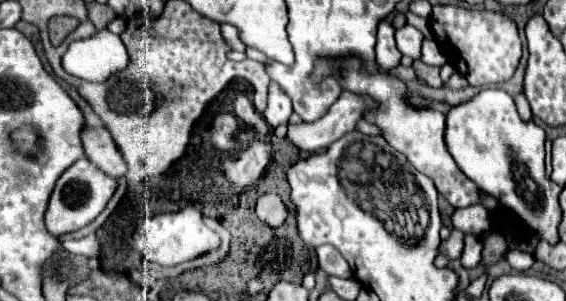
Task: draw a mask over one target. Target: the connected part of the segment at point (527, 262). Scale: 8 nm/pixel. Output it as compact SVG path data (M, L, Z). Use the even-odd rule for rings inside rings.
M522 254L522 256L508 256L506 258L508 262L510 262L510 266L514 268L514 270L520 270L520 272L524 272L524 270L528 270L532 264L534 264L534 254Z

